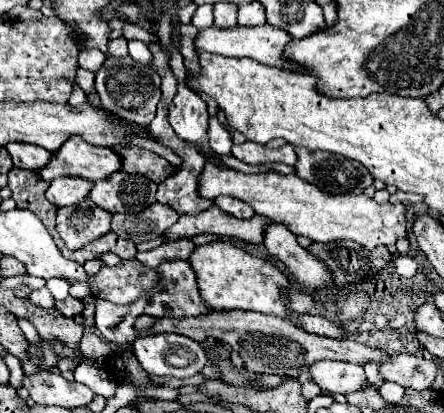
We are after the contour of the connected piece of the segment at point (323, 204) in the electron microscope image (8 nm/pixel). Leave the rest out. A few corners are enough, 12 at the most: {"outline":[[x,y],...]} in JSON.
{"outline":[[207,162],[199,196],[233,196],[313,242],[407,236],[405,206],[327,194],[295,172]]}

